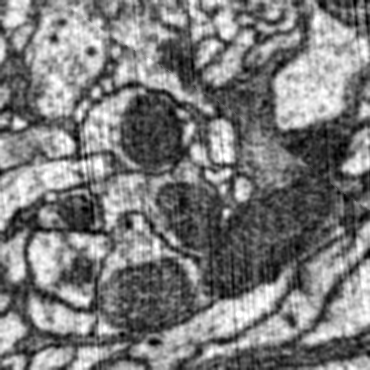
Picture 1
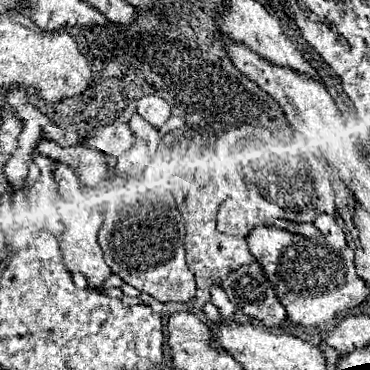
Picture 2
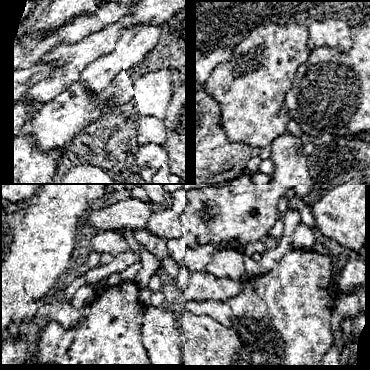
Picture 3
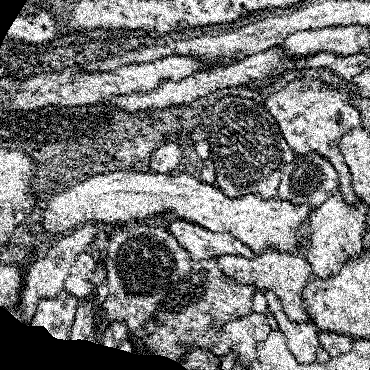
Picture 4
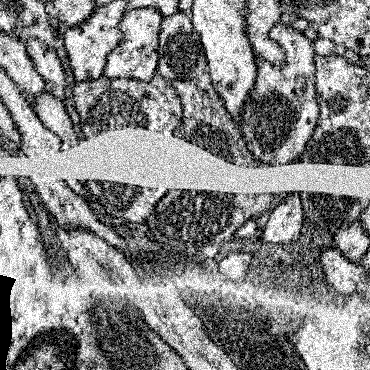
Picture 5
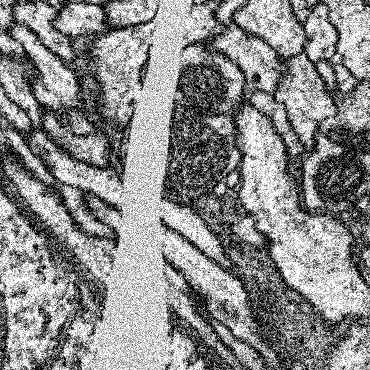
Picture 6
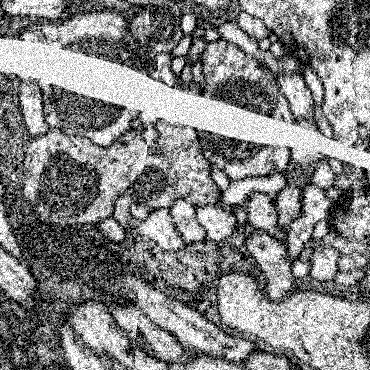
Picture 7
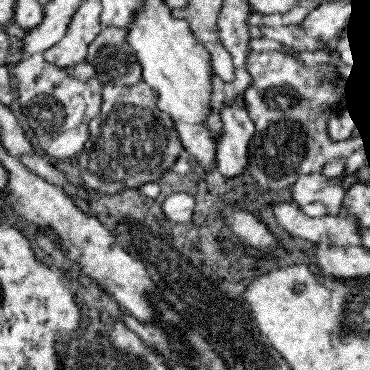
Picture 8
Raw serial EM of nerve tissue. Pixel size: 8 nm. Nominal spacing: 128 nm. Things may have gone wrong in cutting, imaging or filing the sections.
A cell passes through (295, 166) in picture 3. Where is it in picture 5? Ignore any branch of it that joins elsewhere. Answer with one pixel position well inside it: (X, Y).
(281, 116)

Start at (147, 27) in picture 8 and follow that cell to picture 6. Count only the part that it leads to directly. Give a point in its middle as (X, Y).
(315, 254)

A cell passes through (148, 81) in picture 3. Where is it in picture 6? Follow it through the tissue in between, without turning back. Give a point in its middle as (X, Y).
(244, 227)

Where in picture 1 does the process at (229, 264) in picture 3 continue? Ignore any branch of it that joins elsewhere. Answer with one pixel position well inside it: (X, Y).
(136, 39)

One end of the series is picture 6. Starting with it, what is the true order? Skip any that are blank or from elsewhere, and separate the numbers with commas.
6, 4, 8, 5, 1, 2, 7, 3

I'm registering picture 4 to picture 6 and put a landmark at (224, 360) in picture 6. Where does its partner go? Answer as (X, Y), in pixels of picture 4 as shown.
(52, 81)

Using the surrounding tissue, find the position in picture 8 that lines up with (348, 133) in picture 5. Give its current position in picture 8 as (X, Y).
(285, 126)

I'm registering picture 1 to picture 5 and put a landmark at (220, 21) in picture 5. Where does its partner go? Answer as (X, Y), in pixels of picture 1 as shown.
(62, 168)

